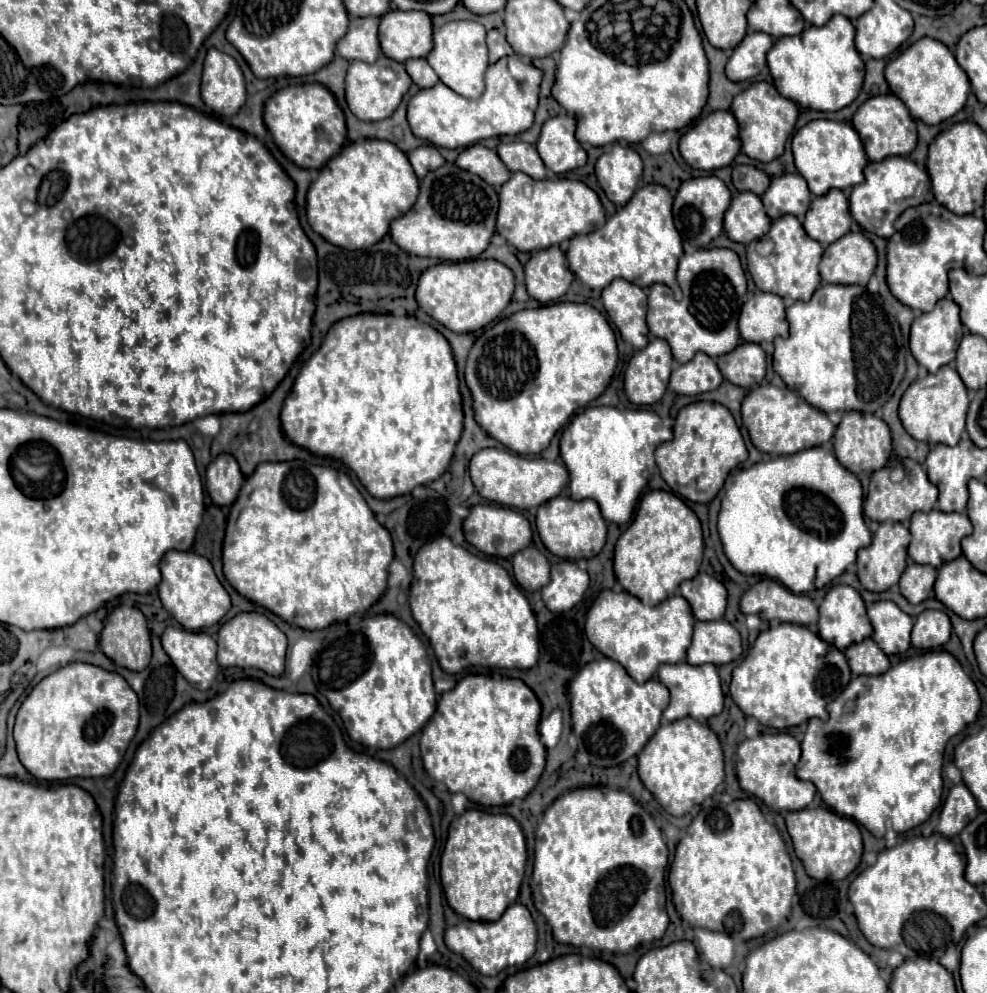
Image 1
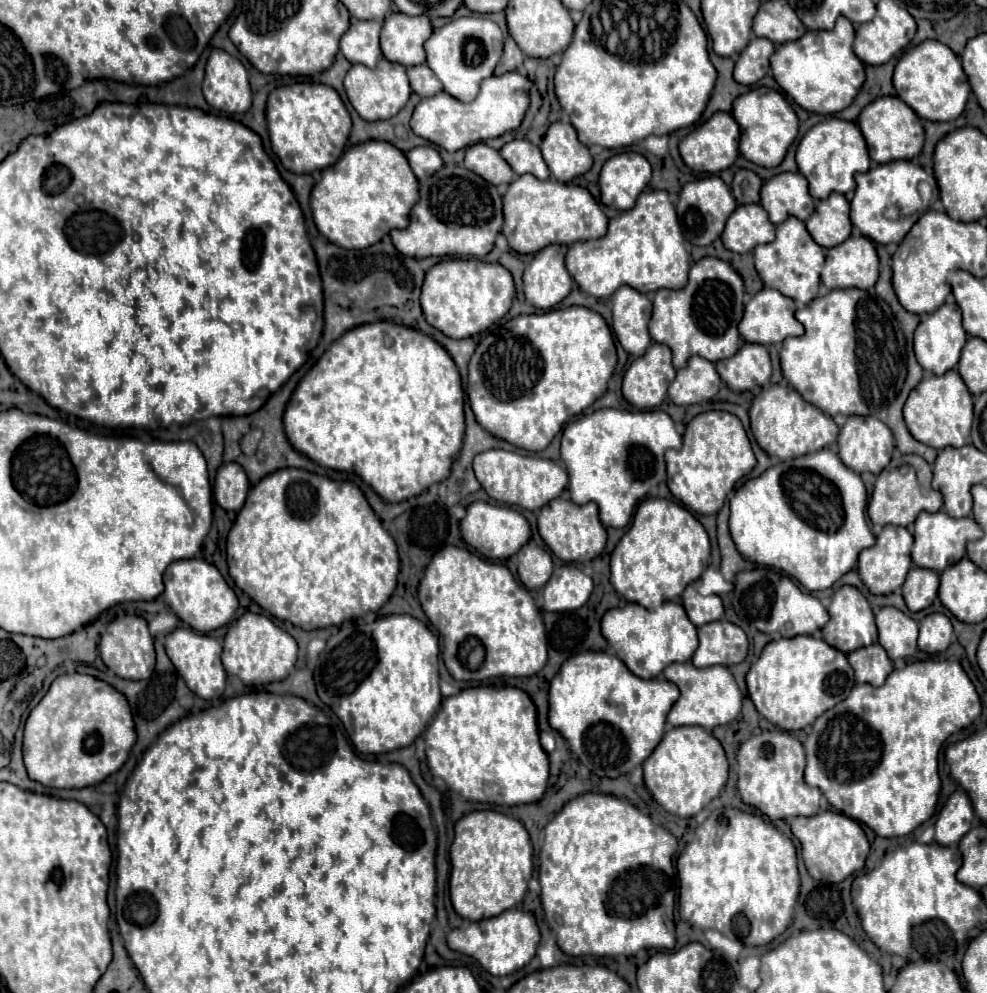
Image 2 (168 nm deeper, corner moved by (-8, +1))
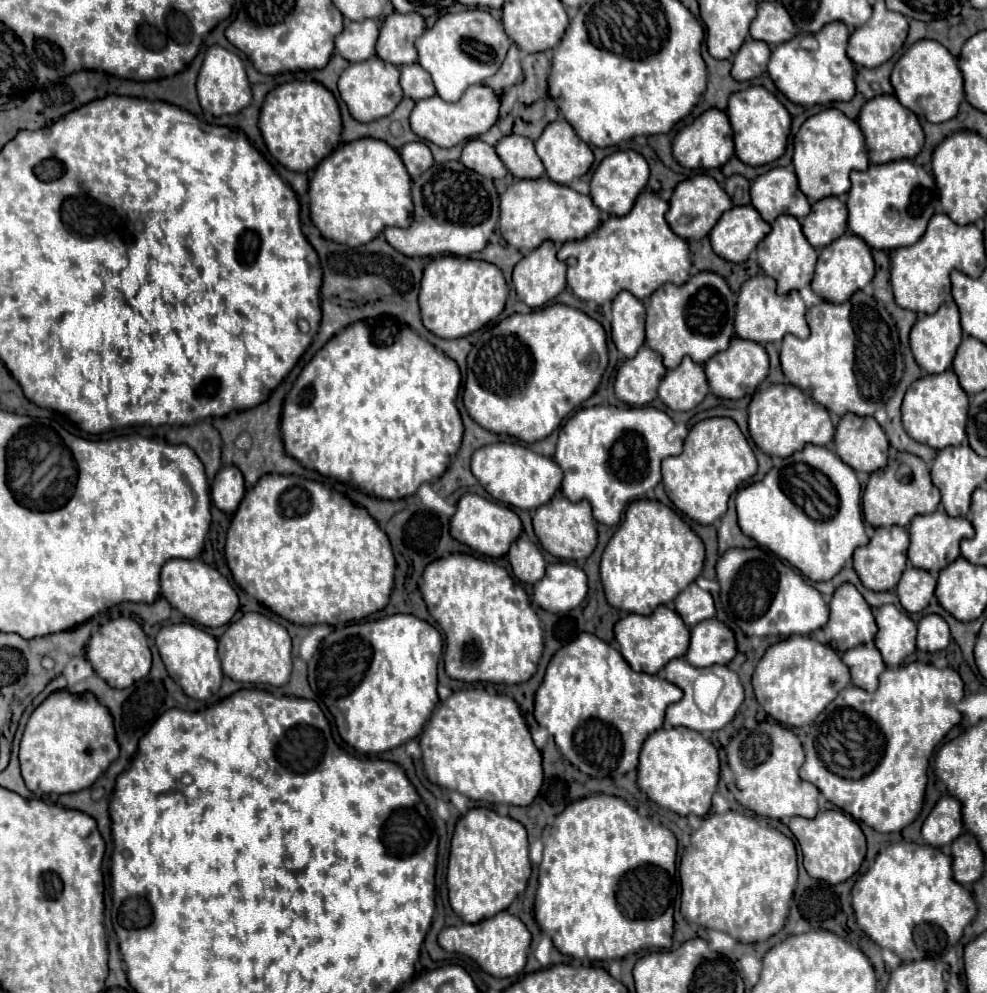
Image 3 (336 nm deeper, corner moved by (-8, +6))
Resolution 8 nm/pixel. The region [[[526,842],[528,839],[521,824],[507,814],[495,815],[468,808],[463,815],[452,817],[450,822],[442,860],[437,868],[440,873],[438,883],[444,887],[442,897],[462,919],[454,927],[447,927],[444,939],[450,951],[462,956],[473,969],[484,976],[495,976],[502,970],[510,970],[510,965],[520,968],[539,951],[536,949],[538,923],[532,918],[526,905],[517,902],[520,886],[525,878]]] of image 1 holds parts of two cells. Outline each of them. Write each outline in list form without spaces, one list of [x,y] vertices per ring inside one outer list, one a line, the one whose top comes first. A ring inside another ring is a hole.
[[[468,808],[463,815],[452,817],[442,860],[437,868],[437,872],[440,873],[438,883],[444,887],[444,893],[441,895],[450,908],[462,918],[471,921],[494,922],[500,919],[507,907],[517,902],[520,886],[525,878],[526,842],[528,839],[521,824],[510,815],[495,815]]]
[[[515,902],[507,907],[500,919],[494,922],[471,921],[471,919],[462,918],[454,927],[447,927],[444,935],[445,943],[450,951],[466,959],[467,963],[472,965],[473,969],[480,972],[481,975],[495,976],[502,970],[512,969],[510,965],[517,965],[516,968],[520,968],[539,951],[536,949],[536,924],[538,923],[530,914],[526,905]]]

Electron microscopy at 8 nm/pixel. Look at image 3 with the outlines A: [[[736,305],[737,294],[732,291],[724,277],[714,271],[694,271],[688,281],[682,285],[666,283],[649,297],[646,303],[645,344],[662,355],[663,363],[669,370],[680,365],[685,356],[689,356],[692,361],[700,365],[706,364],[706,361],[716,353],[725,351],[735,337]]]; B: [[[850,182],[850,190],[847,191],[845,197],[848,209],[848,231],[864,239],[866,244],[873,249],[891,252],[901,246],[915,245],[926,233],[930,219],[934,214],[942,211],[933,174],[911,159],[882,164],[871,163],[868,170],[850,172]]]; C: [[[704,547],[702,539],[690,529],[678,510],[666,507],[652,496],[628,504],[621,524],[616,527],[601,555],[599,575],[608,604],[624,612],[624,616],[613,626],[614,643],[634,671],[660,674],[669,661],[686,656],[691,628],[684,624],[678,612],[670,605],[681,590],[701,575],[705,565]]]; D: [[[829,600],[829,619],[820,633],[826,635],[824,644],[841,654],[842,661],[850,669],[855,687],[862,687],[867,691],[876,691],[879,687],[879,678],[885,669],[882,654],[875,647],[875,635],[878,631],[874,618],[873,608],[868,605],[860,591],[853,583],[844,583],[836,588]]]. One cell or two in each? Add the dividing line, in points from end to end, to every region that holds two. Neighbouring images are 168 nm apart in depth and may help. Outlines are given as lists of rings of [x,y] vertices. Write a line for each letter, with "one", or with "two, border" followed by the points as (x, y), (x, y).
A: one
B: one
C: two, border (669, 605), (660, 604), (649, 614), (639, 614), (637, 612), (624, 613)
D: two, border (874, 646), (857, 644), (841, 654)

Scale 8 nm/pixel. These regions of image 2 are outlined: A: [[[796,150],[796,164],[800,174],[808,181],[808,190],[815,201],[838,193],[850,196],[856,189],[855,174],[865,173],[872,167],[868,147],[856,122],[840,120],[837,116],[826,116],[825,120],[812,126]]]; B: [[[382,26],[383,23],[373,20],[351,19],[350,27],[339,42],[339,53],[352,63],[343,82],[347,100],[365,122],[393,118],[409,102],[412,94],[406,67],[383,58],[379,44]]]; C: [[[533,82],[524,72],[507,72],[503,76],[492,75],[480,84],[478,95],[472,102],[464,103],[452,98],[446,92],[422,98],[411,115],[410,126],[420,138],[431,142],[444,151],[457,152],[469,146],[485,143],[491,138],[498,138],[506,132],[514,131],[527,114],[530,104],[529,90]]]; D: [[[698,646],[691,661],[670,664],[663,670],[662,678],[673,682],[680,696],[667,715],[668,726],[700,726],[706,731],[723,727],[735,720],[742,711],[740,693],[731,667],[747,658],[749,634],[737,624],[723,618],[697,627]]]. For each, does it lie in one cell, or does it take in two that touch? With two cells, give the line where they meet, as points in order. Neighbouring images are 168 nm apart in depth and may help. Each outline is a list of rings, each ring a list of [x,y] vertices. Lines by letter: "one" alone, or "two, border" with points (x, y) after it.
A: one
B: two, border (382, 56), (371, 67), (361, 63), (354, 63), (352, 65)
C: one
D: two, border (691, 661), (695, 667), (706, 668), (709, 665), (718, 664), (729, 668)

